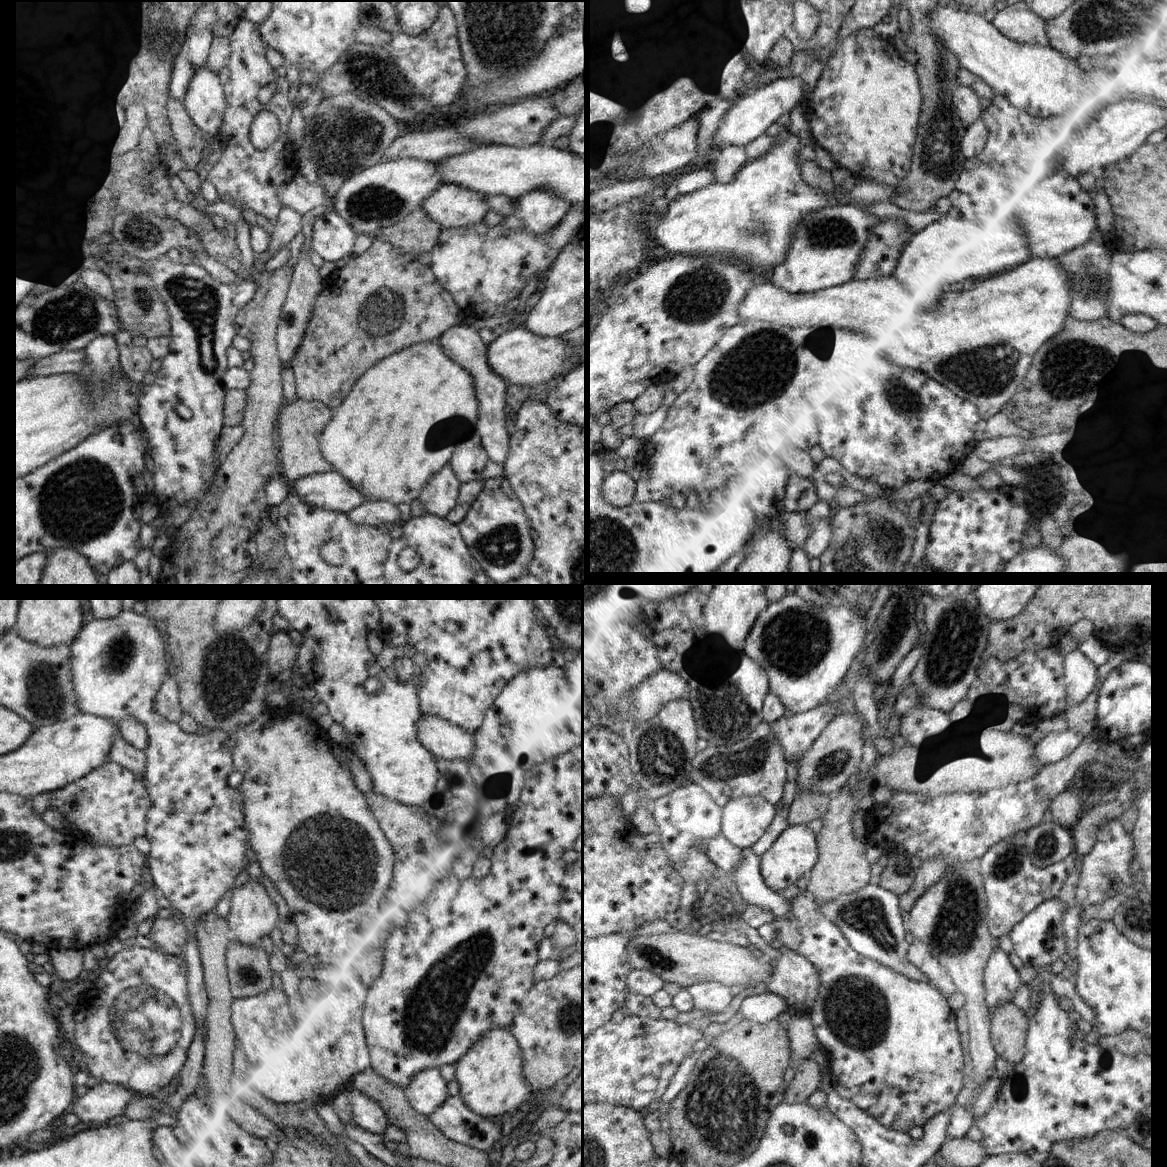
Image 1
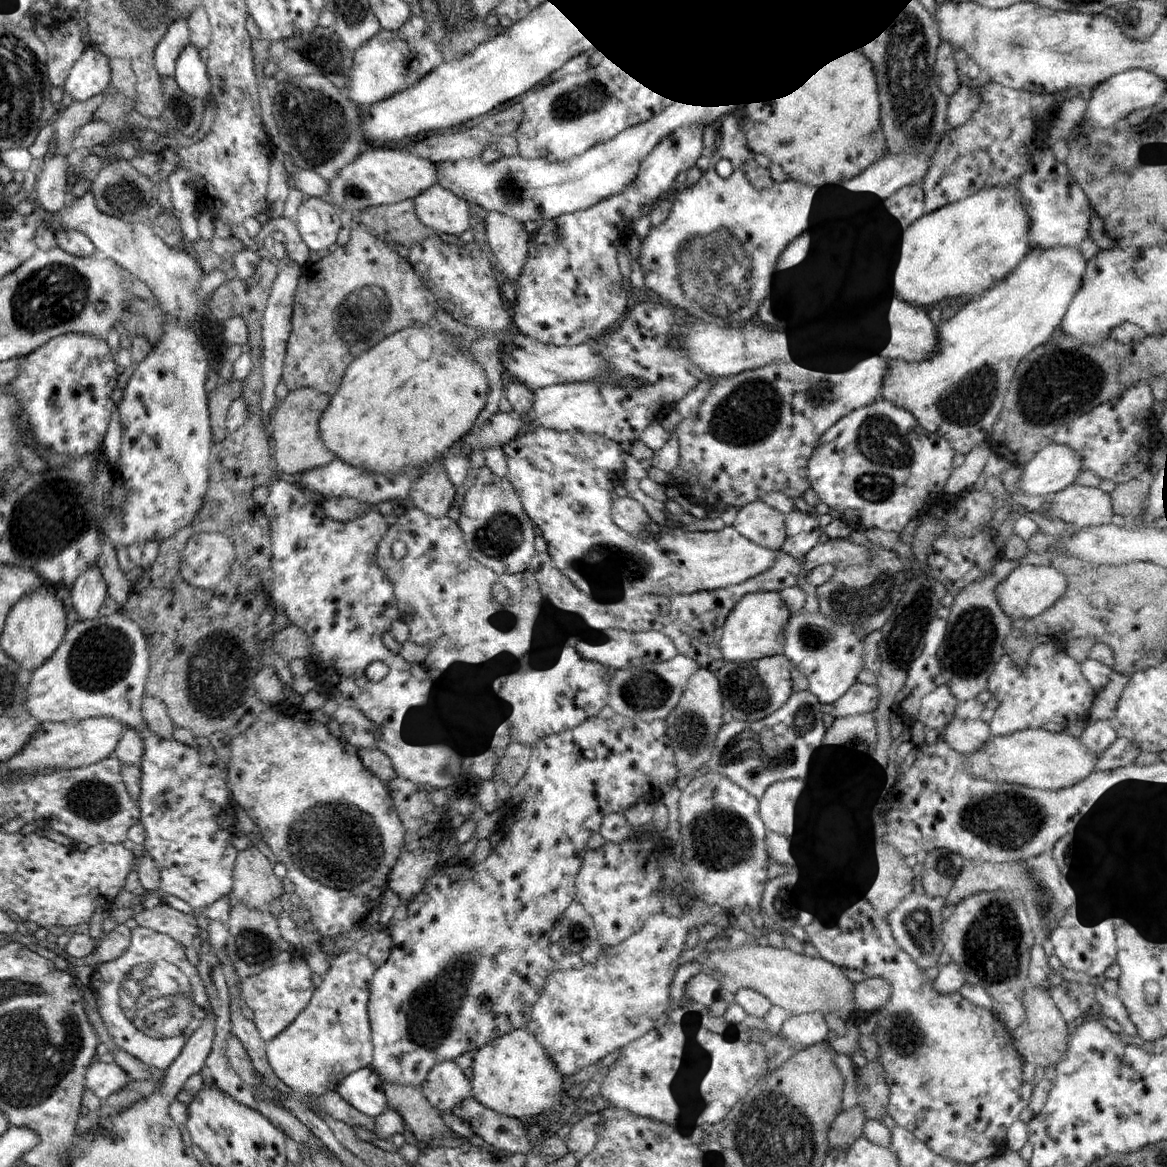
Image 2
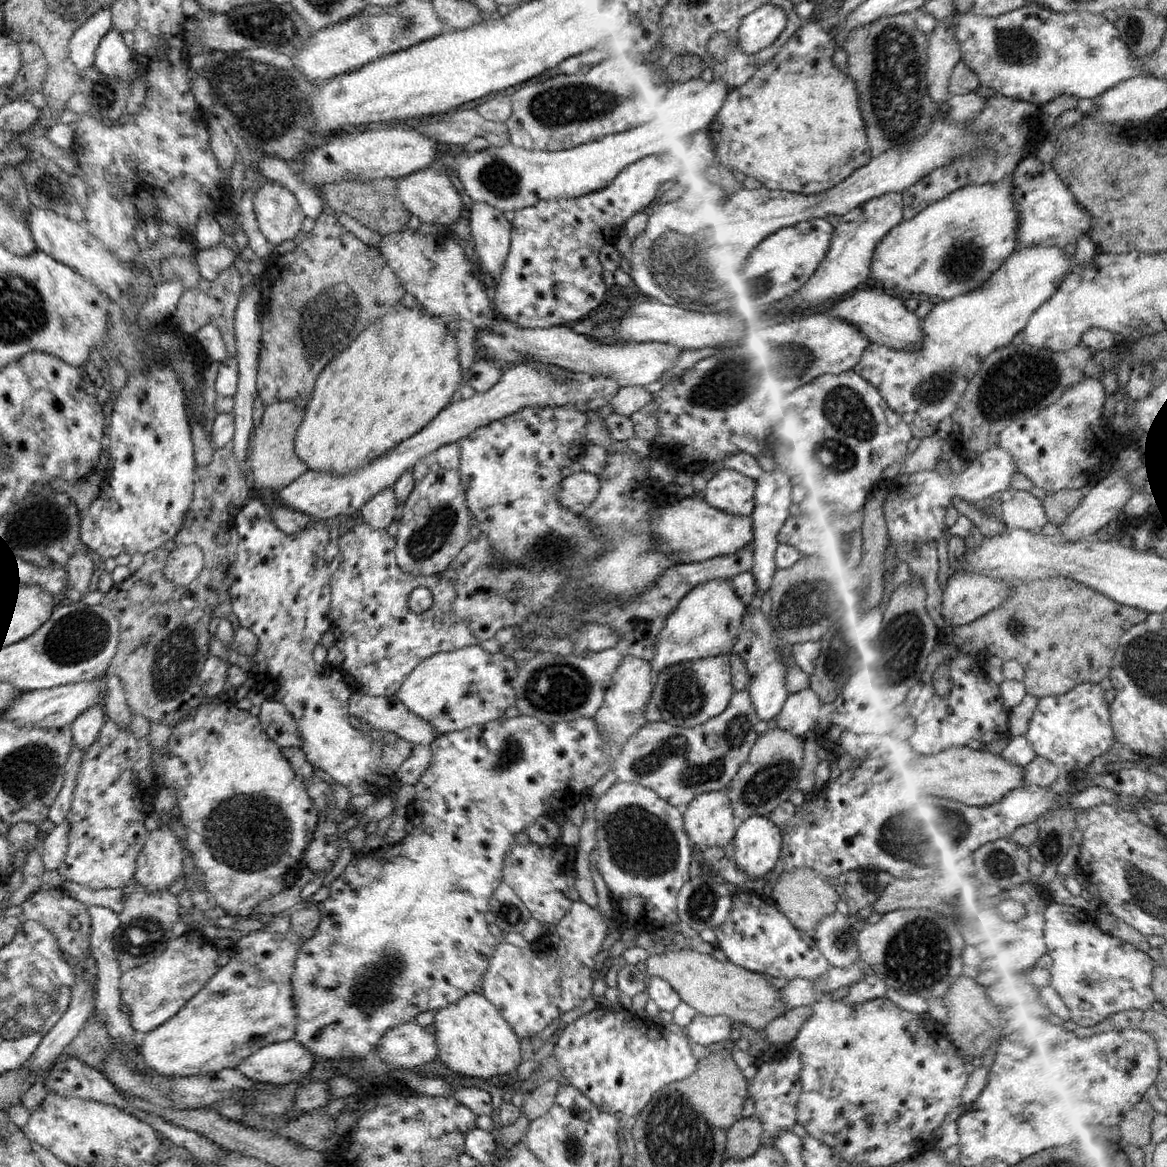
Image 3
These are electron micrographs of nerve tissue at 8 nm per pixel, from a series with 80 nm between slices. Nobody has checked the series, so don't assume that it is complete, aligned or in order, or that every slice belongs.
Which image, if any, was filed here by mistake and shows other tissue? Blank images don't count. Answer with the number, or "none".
none

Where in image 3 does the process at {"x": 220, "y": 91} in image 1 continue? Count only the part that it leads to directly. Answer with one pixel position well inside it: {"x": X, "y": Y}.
{"x": 115, "y": 60}

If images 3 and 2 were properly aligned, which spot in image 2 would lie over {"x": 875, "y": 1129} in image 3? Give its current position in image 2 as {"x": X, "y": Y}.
{"x": 956, "y": 1130}

